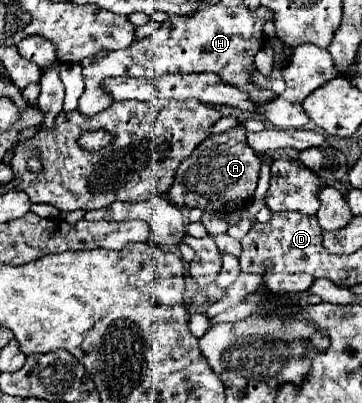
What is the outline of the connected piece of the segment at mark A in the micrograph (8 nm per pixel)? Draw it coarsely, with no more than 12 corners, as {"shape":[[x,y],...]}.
{"shape":[[246,128],[208,136],[170,188],[176,206],[246,206],[260,158]]}

